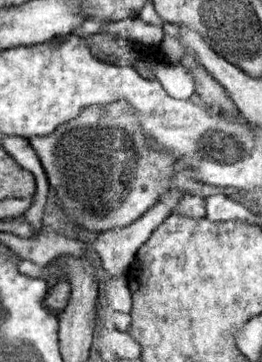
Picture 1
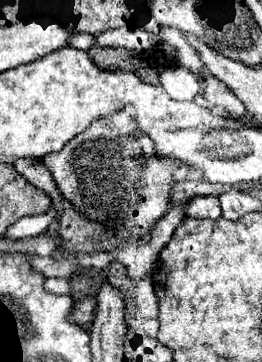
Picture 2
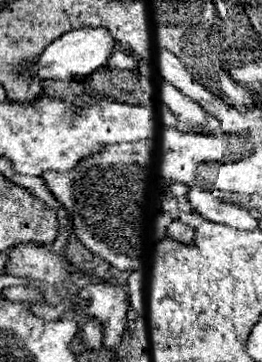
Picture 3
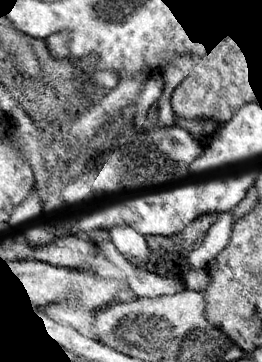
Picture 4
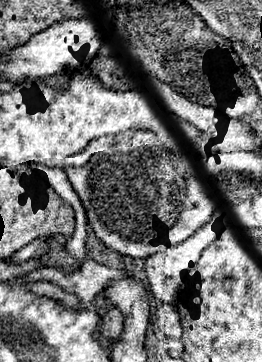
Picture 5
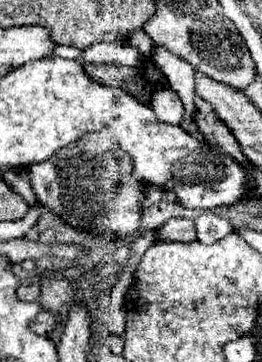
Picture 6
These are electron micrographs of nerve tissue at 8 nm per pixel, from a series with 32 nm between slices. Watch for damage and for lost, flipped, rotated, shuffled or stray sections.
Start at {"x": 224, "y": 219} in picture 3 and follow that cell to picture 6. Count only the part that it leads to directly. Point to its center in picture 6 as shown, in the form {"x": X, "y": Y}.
{"x": 210, "y": 227}

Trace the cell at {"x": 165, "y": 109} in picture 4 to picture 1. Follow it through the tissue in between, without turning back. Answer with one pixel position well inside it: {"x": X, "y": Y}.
{"x": 13, "y": 208}

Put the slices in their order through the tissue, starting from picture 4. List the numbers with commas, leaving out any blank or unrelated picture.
4, 6, 2, 1, 5, 3

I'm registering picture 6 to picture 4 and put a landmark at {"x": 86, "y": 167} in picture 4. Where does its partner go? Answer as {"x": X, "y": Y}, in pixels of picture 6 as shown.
{"x": 99, "y": 227}

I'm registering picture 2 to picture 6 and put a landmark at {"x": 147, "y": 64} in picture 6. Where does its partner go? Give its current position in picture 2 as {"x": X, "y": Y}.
{"x": 156, "y": 46}

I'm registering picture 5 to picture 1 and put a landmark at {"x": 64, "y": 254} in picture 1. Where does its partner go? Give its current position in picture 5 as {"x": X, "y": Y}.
{"x": 112, "y": 285}

